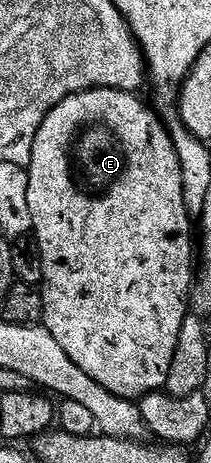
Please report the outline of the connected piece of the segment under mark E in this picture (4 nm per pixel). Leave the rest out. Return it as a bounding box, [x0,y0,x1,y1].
[26,87,193,401]

